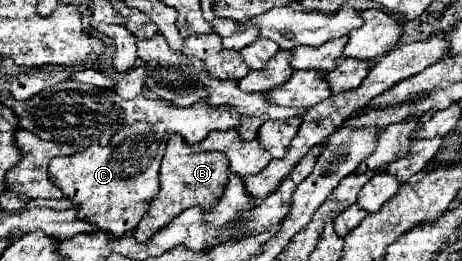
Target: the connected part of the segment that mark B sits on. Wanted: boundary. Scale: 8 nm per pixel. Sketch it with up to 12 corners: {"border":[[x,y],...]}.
{"border":[[170,135],[160,191],[132,231],[150,241],[188,207],[214,207],[228,183],[216,151]]}

